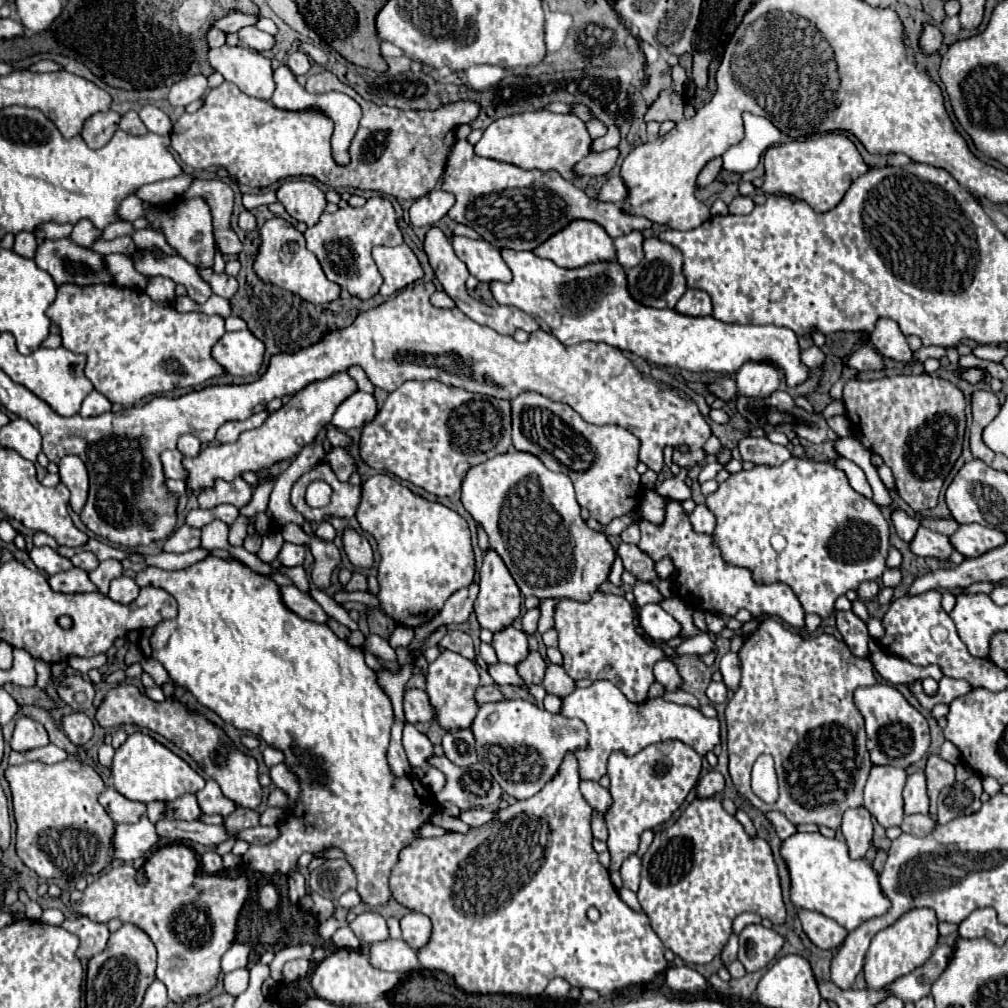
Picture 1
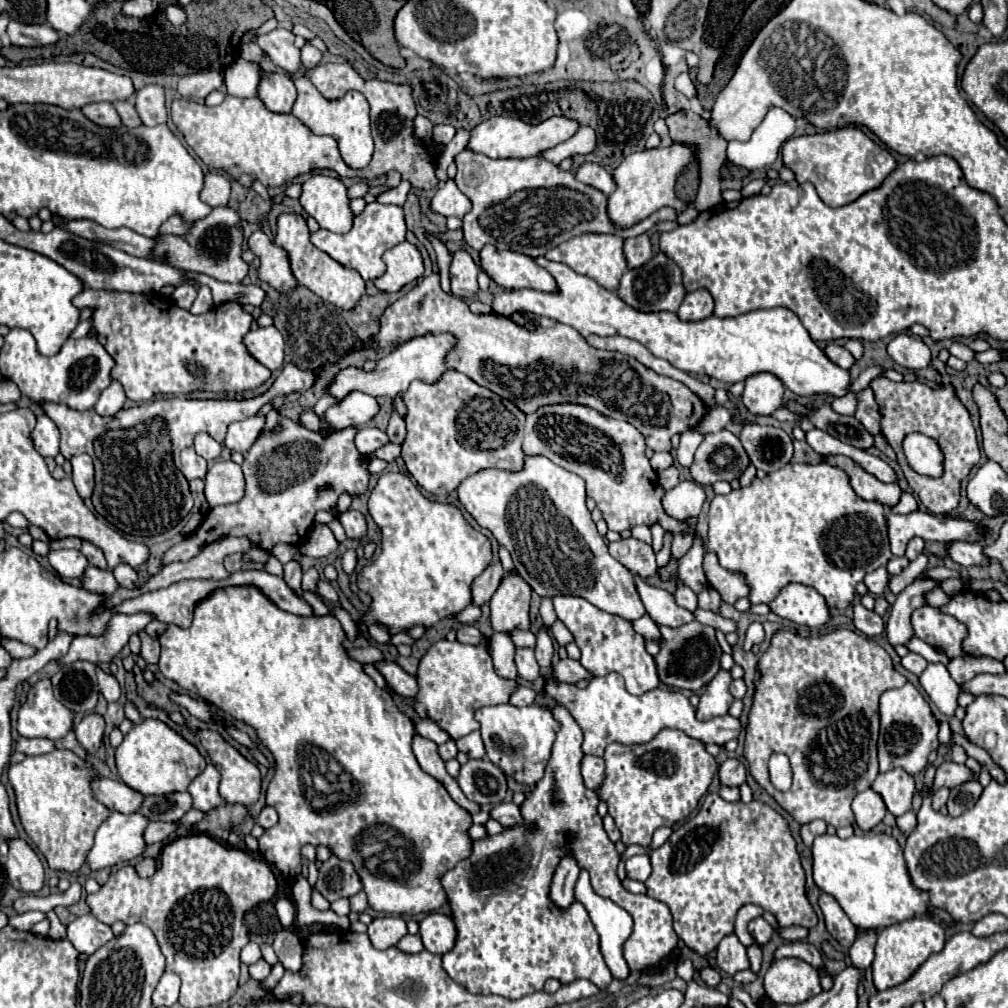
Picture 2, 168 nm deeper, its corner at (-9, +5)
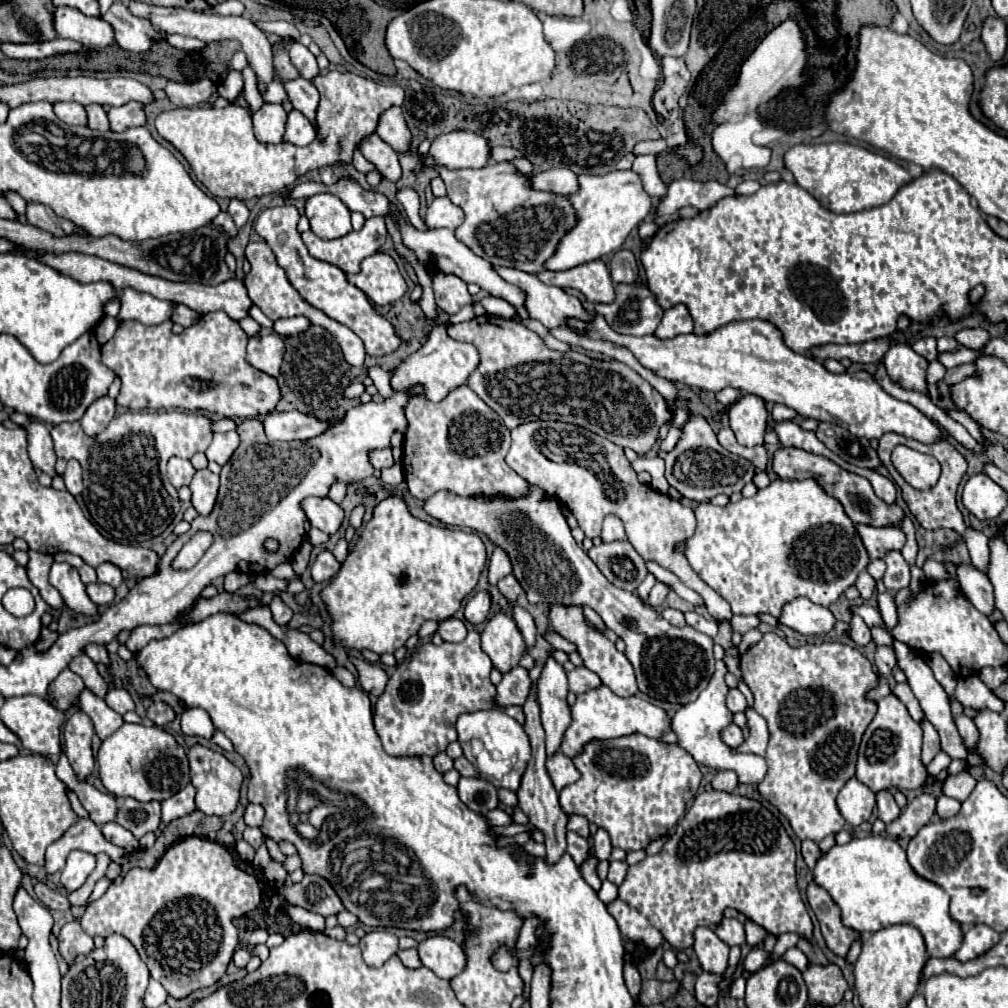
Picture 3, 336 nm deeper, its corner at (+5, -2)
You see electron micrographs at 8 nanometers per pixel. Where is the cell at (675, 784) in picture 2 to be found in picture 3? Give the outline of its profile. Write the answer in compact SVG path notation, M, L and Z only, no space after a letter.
M640 733L610 741L590 741L590 745L586 745L586 749L582 749L582 753L572 761L580 771L580 779L560 791L562 809L568 815L584 815L590 823L606 829L612 839L612 847L620 847L624 851L646 849L650 841L664 837L684 817L686 805L696 797L702 781L696 761L682 747L666 745L660 739L642 737Z

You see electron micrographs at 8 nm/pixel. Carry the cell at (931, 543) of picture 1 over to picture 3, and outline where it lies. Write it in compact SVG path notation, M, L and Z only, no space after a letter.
M958 565L956 573L958 573L958 579L960 579L962 591L972 601L972 605L980 613L990 617L992 611L994 611L994 589L992 589L986 573L974 569L972 565Z

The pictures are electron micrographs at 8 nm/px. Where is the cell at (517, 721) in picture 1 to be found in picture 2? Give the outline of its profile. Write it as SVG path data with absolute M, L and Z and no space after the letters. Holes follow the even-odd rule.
M498 704L498 706L484 706L476 710L476 720L480 722L480 734L486 746L488 760L500 766L506 776L510 778L514 776L516 782L534 788L536 782L544 776L546 764L552 754L552 742L556 740L556 730L560 730L560 722L556 722L552 710L542 704L530 704L524 708L512 704ZM516 734L526 740L524 748L518 748L514 744Z

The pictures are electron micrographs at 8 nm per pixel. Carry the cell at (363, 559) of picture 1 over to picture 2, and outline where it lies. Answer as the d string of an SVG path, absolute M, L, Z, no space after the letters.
M346 510L346 512L336 512L336 518L342 522L344 530L346 530L346 536L352 538L352 540L364 540L366 538L366 520L360 512L356 510Z

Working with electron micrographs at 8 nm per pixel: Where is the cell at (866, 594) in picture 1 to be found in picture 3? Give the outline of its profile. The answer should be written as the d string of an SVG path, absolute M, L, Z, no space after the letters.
M862 571L862 573L858 575L858 579L856 579L856 587L858 587L858 591L860 591L860 597L868 601L868 599L872 597L874 589L876 589L876 581L870 577L868 571Z

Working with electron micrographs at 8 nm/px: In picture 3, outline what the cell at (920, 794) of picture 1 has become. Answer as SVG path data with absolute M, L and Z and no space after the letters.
M964 771L964 773L956 775L956 777L948 777L948 779L942 783L942 791L944 791L948 797L958 799L958 801L964 801L964 799L974 791L974 787L976 787L976 779L974 779L968 771Z

